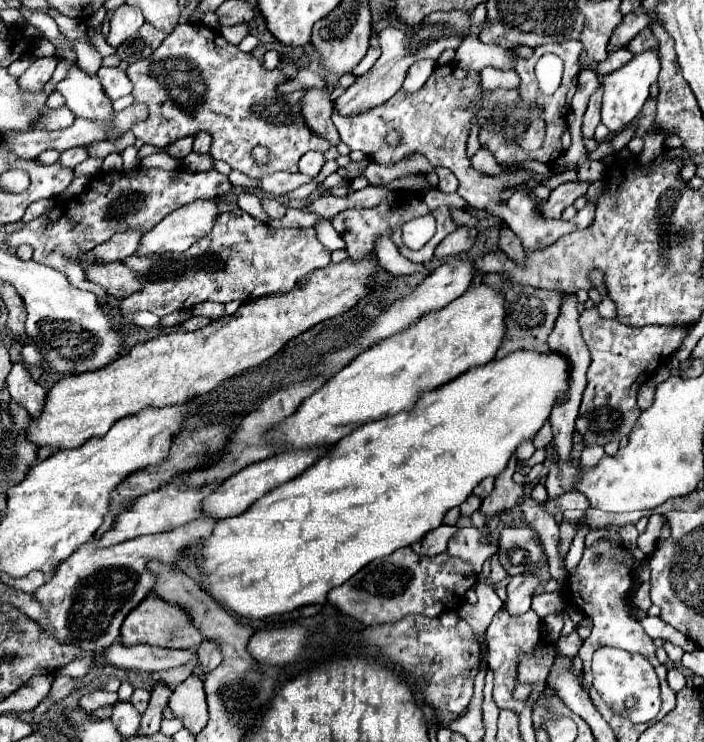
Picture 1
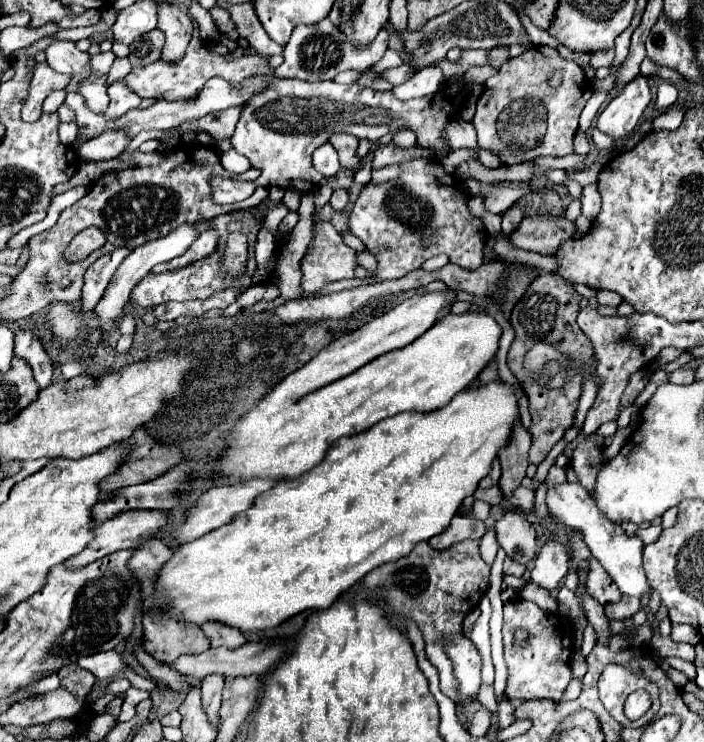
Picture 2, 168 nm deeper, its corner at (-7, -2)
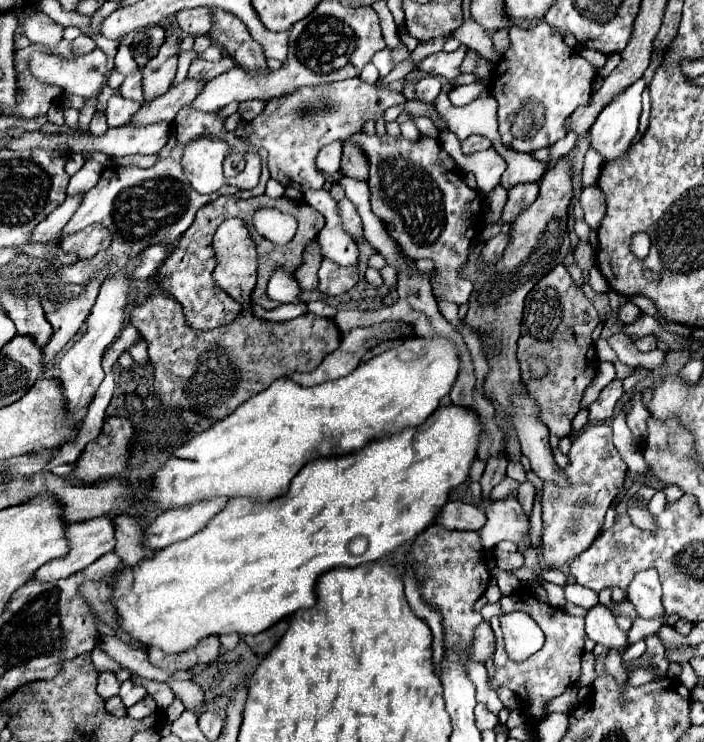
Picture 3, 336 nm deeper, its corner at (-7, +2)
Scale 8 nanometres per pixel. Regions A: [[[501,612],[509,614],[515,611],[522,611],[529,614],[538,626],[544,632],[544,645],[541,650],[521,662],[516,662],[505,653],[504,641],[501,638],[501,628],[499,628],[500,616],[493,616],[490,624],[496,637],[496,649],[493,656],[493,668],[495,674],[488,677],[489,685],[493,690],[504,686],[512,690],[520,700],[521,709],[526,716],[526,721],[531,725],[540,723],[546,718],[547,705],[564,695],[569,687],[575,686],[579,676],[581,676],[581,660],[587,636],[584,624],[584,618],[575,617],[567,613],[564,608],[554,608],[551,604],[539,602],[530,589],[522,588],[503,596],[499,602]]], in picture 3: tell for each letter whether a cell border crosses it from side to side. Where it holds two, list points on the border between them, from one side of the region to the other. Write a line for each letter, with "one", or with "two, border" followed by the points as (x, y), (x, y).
A: one

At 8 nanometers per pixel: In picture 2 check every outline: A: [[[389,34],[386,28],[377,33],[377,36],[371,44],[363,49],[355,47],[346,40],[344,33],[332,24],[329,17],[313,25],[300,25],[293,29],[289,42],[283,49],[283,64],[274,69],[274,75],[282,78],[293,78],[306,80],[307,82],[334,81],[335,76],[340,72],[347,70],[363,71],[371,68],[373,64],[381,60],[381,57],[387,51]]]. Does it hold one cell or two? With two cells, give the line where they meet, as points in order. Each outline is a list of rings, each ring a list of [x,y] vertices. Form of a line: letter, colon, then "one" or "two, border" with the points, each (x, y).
A: one

